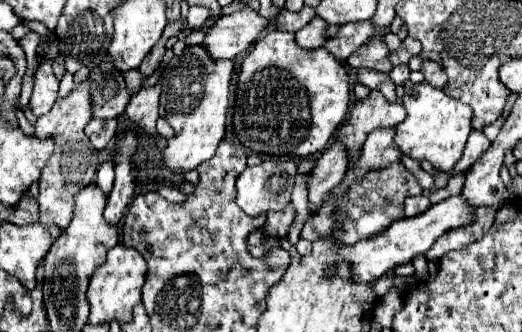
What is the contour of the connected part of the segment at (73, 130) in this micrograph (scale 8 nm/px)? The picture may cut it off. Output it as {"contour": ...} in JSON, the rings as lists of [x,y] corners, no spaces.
{"contour":[[[87,78],[81,82],[75,90],[71,90],[69,96],[57,100],[51,108],[51,112],[39,116],[35,124],[35,136],[47,138],[51,136],[55,140],[55,150],[51,158],[47,160],[45,168],[41,170],[39,178],[39,222],[41,224],[57,224],[67,228],[67,224],[73,218],[75,212],[75,190],[69,190],[69,186],[87,186],[95,180],[99,158],[97,150],[87,140],[83,128],[93,118],[93,100],[91,100],[91,86],[93,80]]]}

